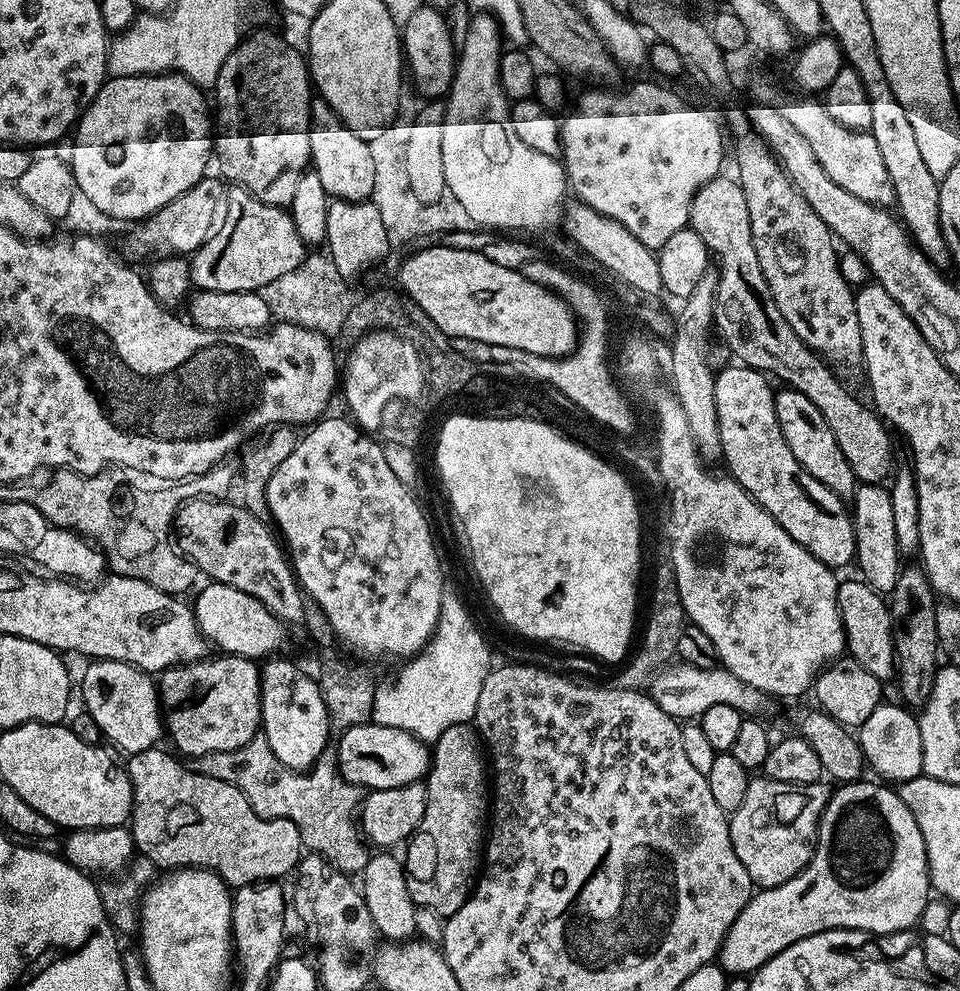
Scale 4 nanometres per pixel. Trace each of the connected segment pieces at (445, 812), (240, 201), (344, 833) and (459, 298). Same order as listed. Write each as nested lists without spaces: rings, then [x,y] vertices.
[[[471,723],[452,726],[437,738],[430,752],[426,783],[426,814],[407,841],[408,853],[402,856],[404,877],[410,898],[421,909],[429,908],[440,918],[447,918],[462,907],[474,887],[474,877],[482,864],[486,817],[490,812],[486,749]]]
[[[232,186],[227,189],[222,219],[197,252],[190,256],[190,280],[197,289],[209,292],[260,292],[267,284],[283,281],[306,260],[306,245],[295,230],[291,211],[278,205],[268,205],[254,197],[244,187]]]
[[[329,746],[323,749],[321,756],[324,757],[313,766],[312,772],[311,768],[303,772],[287,768],[275,748],[270,750],[268,756],[275,756],[272,759],[274,770],[282,766],[280,774],[276,776],[276,780],[266,780],[266,784],[262,780],[250,782],[248,801],[252,809],[262,818],[266,818],[266,814],[278,814],[278,818],[282,814],[282,818],[286,818],[288,814],[288,819],[294,818],[300,836],[304,839],[304,848],[309,853],[324,856],[333,866],[347,874],[363,873],[370,848],[362,839],[358,827],[362,789],[356,784],[351,784],[340,772],[340,765],[336,763],[335,747]]]
[[[416,250],[413,260],[400,270],[399,291],[417,307],[424,309],[441,330],[457,341],[478,339],[494,347],[513,347],[530,356],[570,356],[578,343],[578,323],[567,301],[552,288],[528,280],[519,271],[504,269],[490,262],[482,252]]]

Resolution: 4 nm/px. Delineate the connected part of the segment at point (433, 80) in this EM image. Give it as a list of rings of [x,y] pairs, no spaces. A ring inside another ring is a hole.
[[[421,6],[414,9],[408,21],[402,24],[402,47],[406,68],[410,73],[410,84],[411,80],[413,84],[411,87],[425,98],[447,97],[458,61],[458,48],[452,44],[449,17],[438,8]]]

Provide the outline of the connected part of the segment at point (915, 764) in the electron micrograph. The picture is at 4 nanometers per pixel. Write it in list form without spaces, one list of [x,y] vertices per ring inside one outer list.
[[[880,703],[874,710],[874,714],[870,714],[870,718],[866,718],[866,722],[862,722],[858,730],[860,749],[867,767],[871,771],[873,768],[881,776],[877,777],[884,782],[892,782],[888,780],[903,782],[921,775],[924,770],[919,719],[907,707],[896,704]]]

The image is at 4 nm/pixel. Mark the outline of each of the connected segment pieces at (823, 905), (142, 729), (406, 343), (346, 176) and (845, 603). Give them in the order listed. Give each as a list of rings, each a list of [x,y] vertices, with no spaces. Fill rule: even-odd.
[[[861,778],[855,782],[844,782],[839,785],[840,788],[831,793],[828,797],[828,804],[824,807],[824,813],[820,819],[820,833],[816,835],[816,853],[812,855],[812,860],[806,867],[800,871],[794,878],[782,882],[782,886],[777,888],[766,888],[757,891],[750,902],[738,914],[734,920],[734,926],[730,930],[722,946],[718,963],[725,973],[728,974],[751,974],[762,967],[770,958],[779,956],[785,952],[791,944],[798,942],[807,936],[813,936],[819,932],[829,932],[832,928],[846,928],[854,932],[871,932],[881,938],[887,938],[891,932],[904,932],[907,928],[916,928],[920,923],[922,910],[928,905],[930,899],[930,885],[928,883],[928,859],[926,858],[926,842],[922,838],[922,830],[918,830],[918,822],[914,818],[912,811],[908,809],[908,804],[902,802],[899,791],[890,789],[883,783],[867,784],[867,779]]]
[[[98,660],[89,665],[84,672],[84,704],[89,718],[109,740],[107,743],[117,744],[124,754],[157,747],[161,743],[160,732],[162,736],[162,705],[153,677],[126,662]]]
[[[389,330],[370,331],[352,346],[346,378],[342,380],[342,396],[357,425],[363,431],[371,432],[380,420],[384,402],[394,396],[414,394],[420,386],[421,378],[426,376],[426,368],[418,352],[419,347],[405,335]]]
[[[313,99],[311,128],[309,130],[311,171],[322,178],[322,186],[328,191],[329,197],[337,200],[367,200],[374,190],[374,161],[369,141],[358,138],[354,130],[346,127],[341,120],[332,113],[332,107],[325,100]]]
[[[843,579],[839,583],[838,602],[844,626],[845,645],[857,664],[862,665],[880,681],[886,682],[896,672],[895,640],[889,605],[881,593],[874,591],[863,580],[855,579]]]

